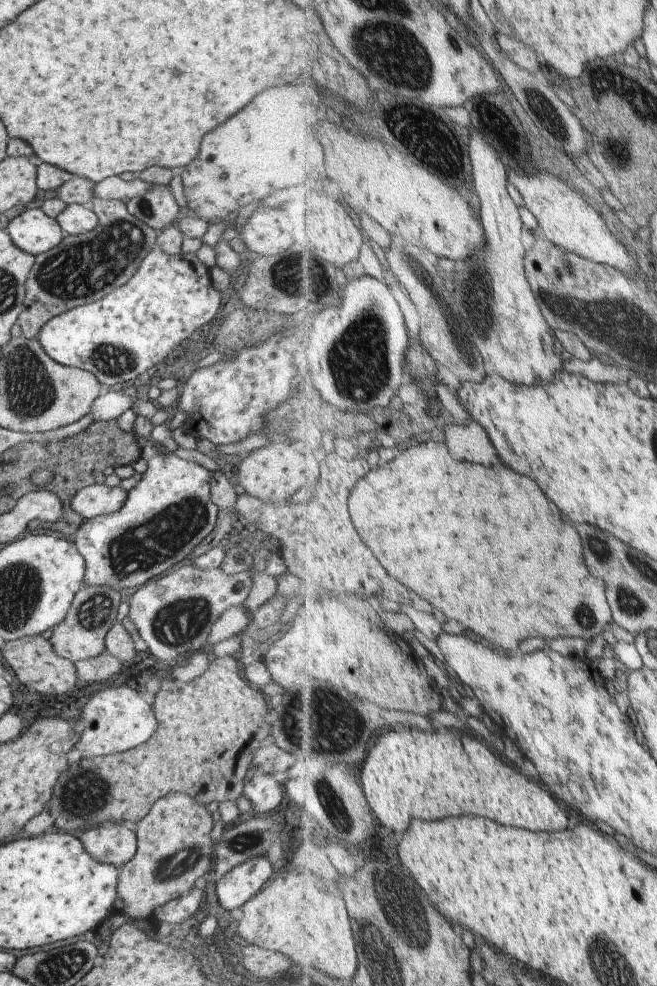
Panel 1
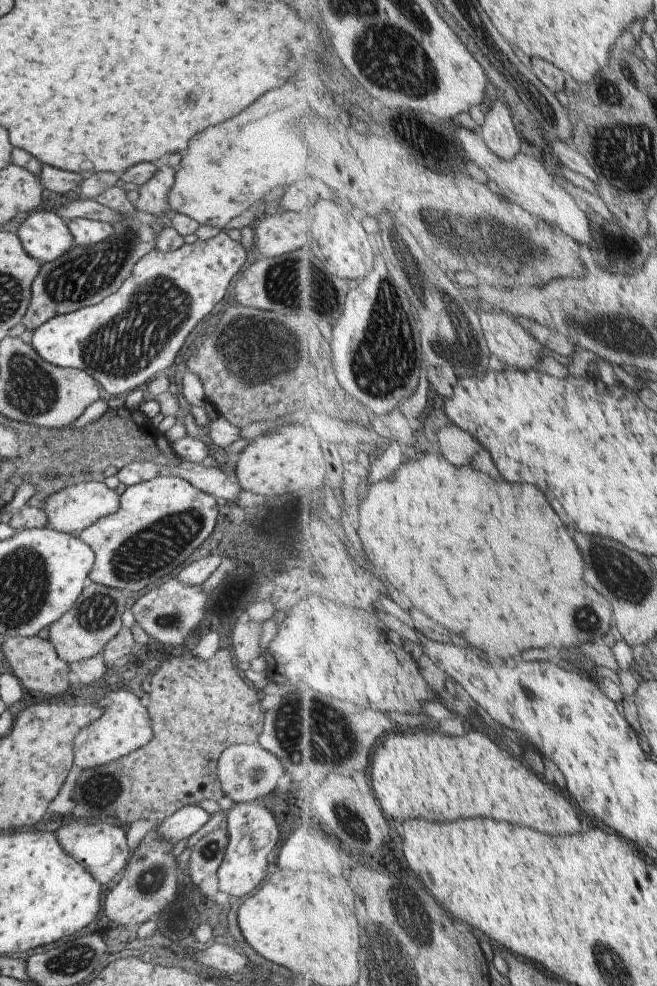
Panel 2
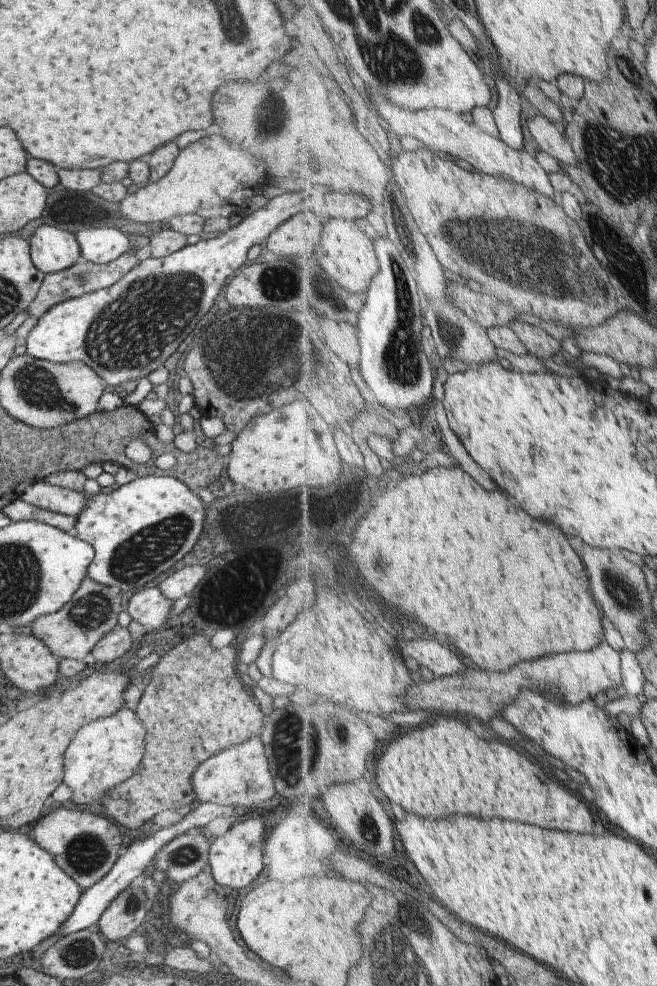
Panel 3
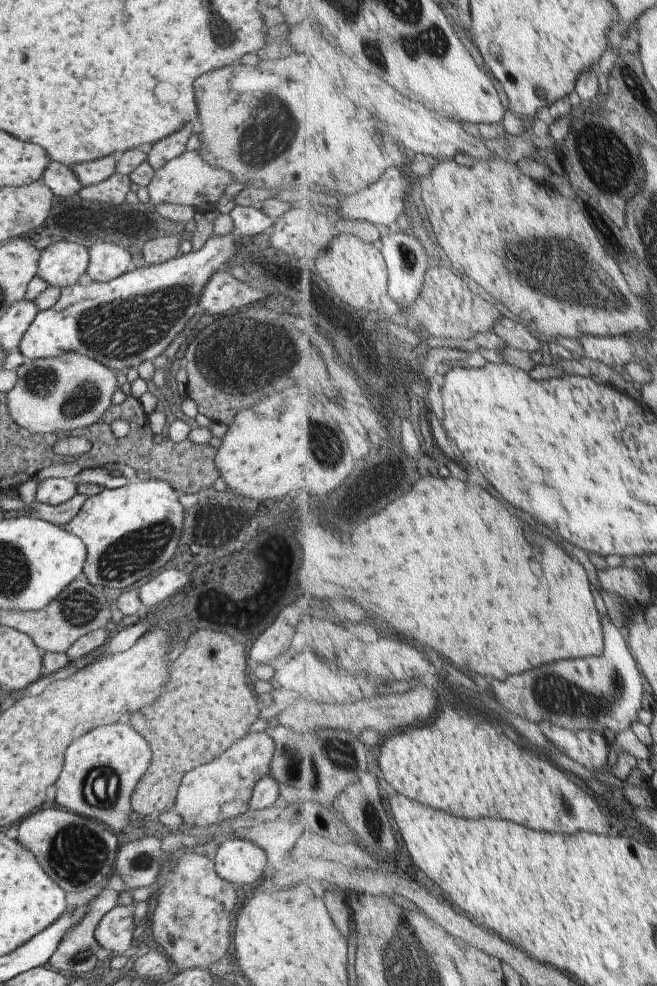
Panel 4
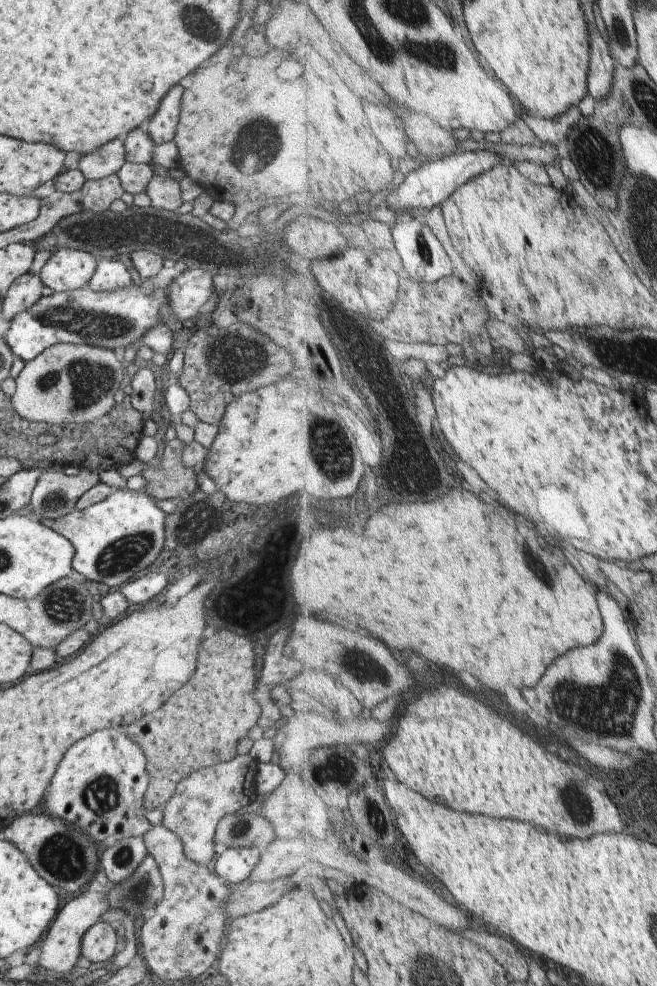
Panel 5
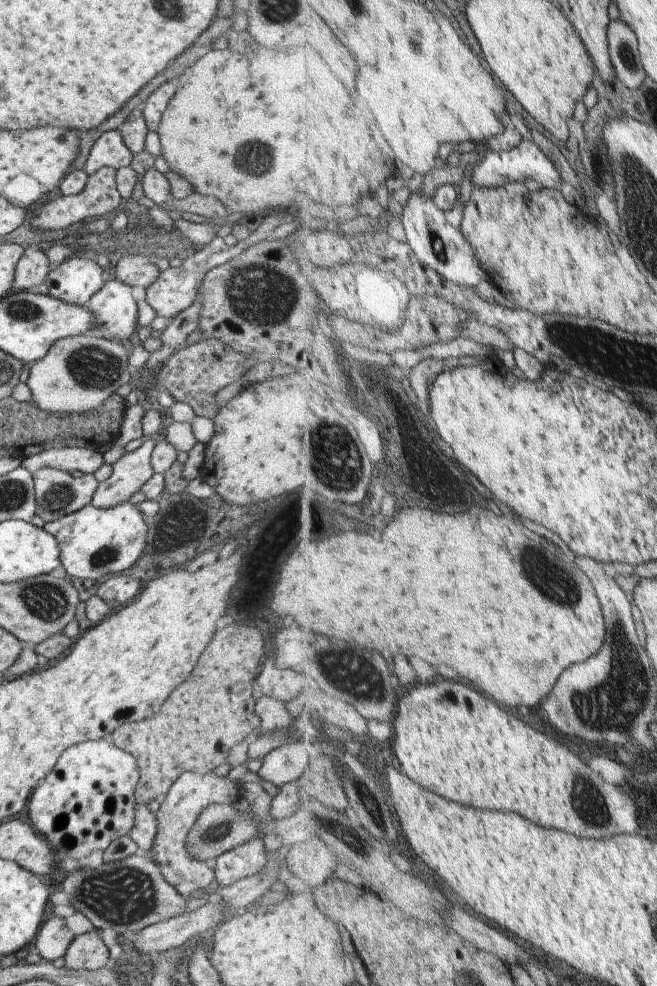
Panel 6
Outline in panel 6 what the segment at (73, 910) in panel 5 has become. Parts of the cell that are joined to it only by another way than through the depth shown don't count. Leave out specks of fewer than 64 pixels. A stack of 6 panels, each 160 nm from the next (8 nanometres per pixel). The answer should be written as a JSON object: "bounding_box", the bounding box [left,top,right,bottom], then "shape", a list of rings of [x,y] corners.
{"bounding_box":[33,916,74,962],"shape":[[[52,916],[39,927],[33,944],[41,958],[53,962],[55,958],[64,956],[68,944],[74,937],[64,920]]]}

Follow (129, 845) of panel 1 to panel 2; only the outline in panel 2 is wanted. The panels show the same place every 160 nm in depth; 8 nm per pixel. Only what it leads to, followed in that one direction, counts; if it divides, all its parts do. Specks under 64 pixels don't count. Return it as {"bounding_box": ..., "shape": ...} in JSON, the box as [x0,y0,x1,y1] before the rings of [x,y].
{"bounding_box":[53,820,127,884],"shape":[[[73,820],[62,822],[56,830],[53,831],[55,840],[59,846],[68,854],[75,862],[87,871],[99,884],[107,884],[113,880],[113,876],[125,866],[127,862],[127,844],[125,843],[125,834],[119,826],[115,824],[107,824],[107,822],[81,822],[81,820]]]}

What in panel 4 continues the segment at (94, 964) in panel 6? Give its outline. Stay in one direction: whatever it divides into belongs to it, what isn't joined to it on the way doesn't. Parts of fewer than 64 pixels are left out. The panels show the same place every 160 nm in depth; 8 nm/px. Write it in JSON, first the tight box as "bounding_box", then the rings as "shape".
{"bounding_box":[94,899,133,954],"shape":[[[121,899],[116,907],[106,912],[94,928],[95,942],[108,953],[121,954],[131,945],[133,936],[132,906]]]}

